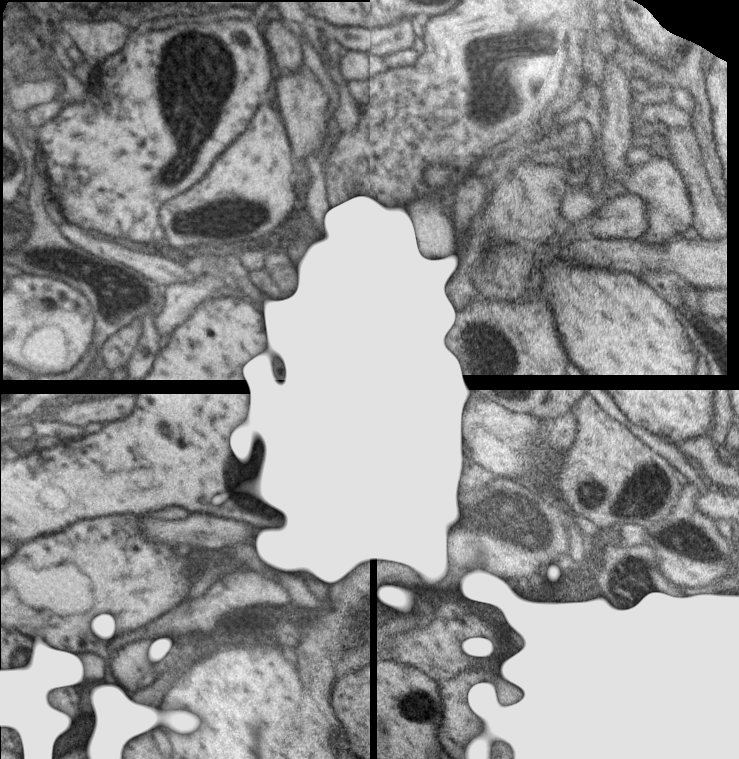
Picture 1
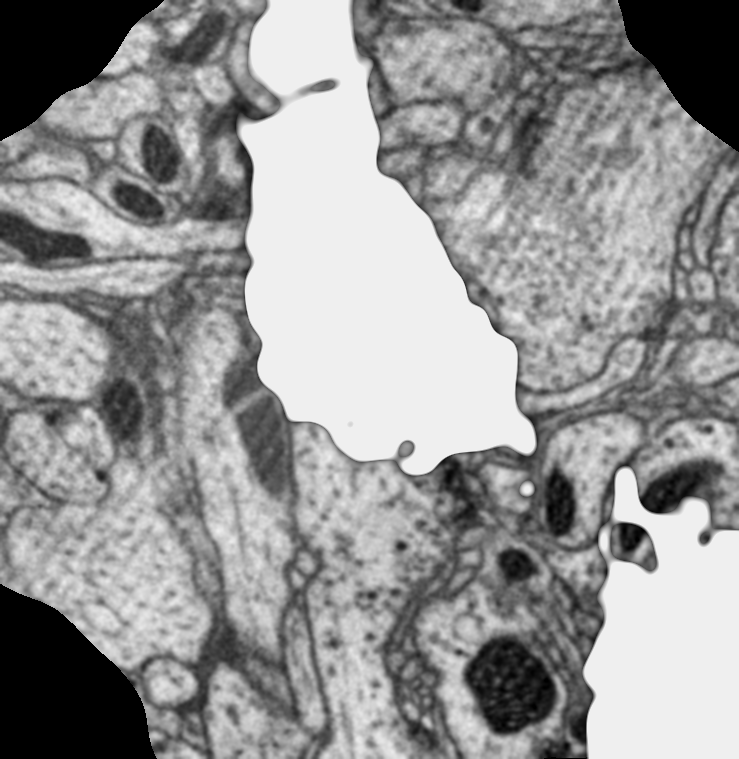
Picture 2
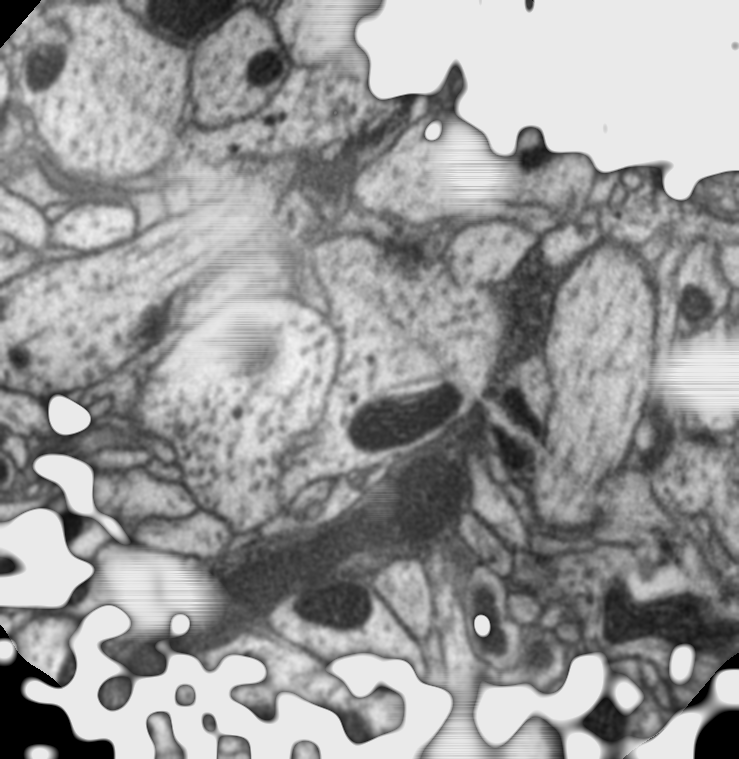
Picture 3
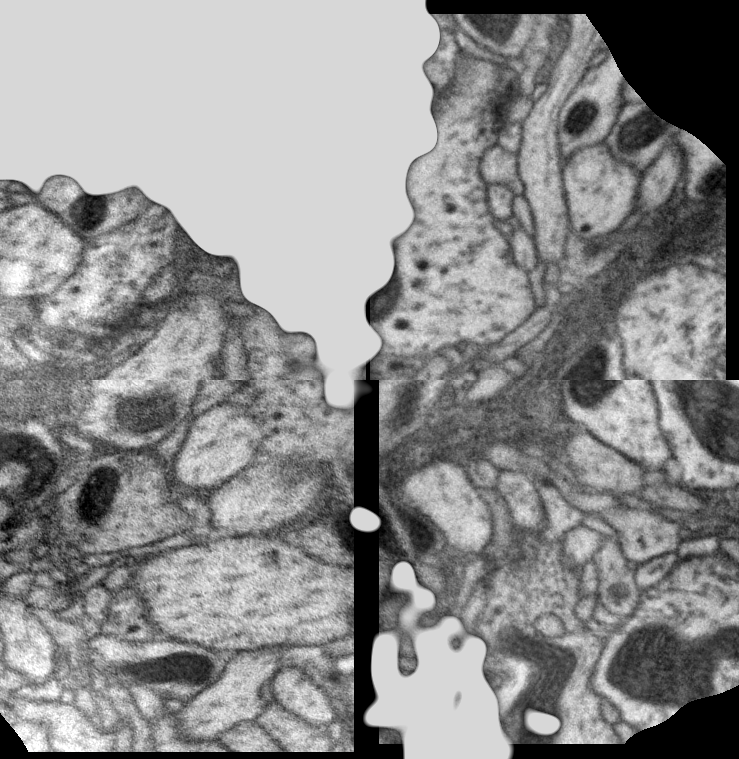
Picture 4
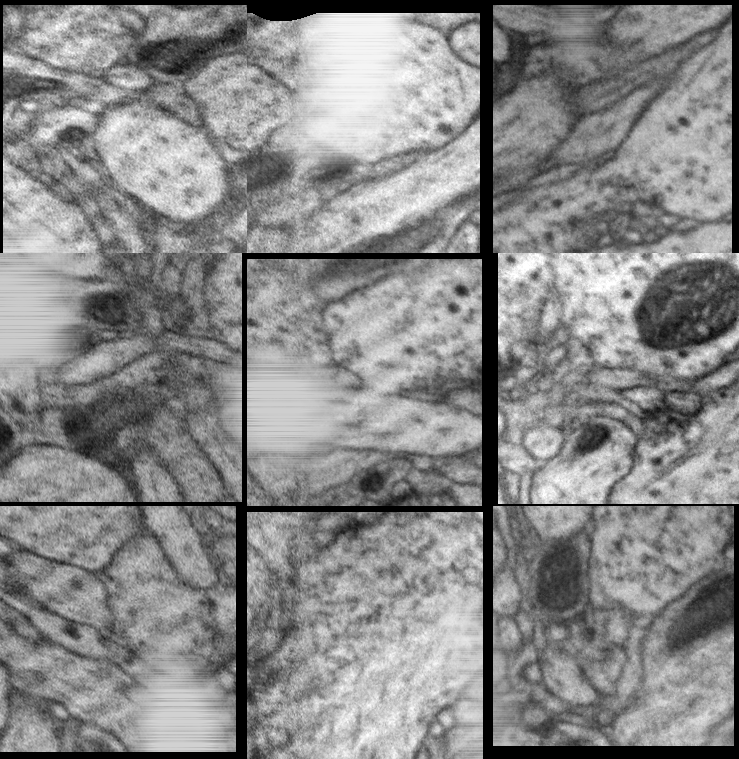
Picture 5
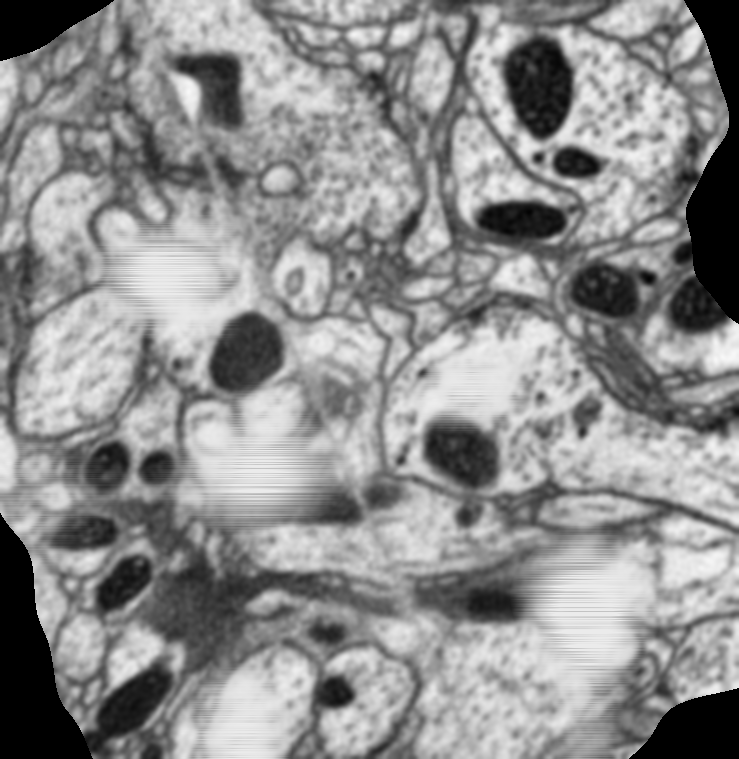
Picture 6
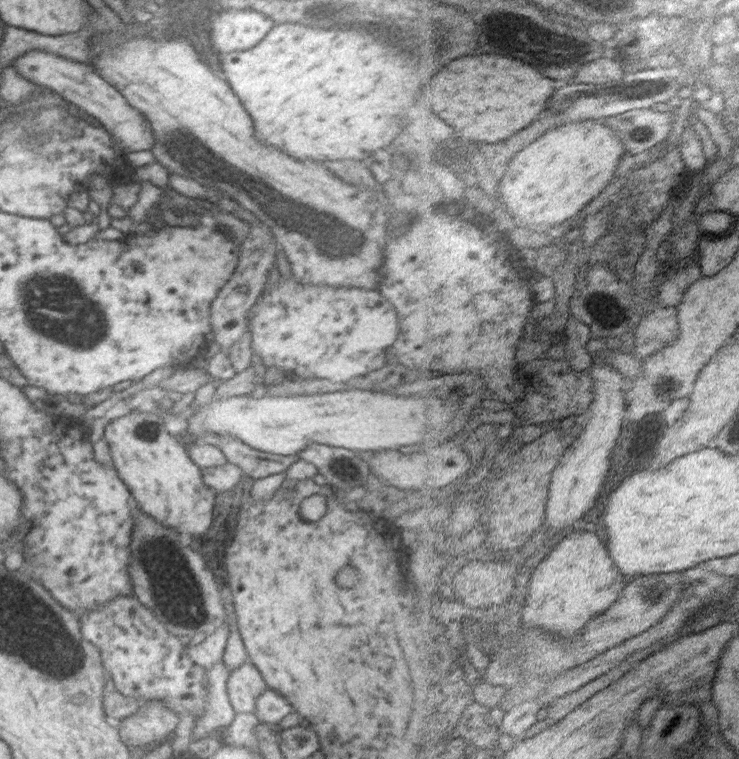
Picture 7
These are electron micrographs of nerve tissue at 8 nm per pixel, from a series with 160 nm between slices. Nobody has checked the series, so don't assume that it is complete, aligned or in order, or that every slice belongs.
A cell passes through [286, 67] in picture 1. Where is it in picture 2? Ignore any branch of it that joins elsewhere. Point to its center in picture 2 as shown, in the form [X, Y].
[738, 388]

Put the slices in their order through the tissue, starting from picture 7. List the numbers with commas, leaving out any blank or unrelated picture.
7, 5, 2, 6, 1, 4, 3

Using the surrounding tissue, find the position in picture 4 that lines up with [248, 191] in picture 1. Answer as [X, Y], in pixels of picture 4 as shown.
[602, 389]

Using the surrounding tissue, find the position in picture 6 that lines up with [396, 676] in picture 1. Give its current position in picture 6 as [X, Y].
[355, 666]

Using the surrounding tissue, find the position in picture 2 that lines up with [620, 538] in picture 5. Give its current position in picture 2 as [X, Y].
[662, 479]

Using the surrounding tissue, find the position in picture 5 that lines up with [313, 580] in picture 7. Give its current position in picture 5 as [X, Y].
[415, 585]

